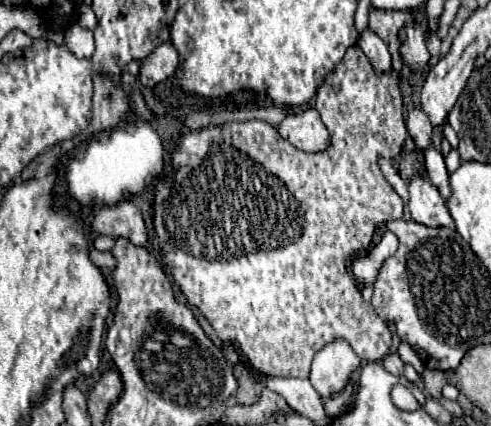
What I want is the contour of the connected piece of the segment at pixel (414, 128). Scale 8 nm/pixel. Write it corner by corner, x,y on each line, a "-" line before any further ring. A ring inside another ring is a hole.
413,109
407,117
407,131
415,141
417,149
427,149
431,145
433,137
433,125
429,117
423,113
423,109

